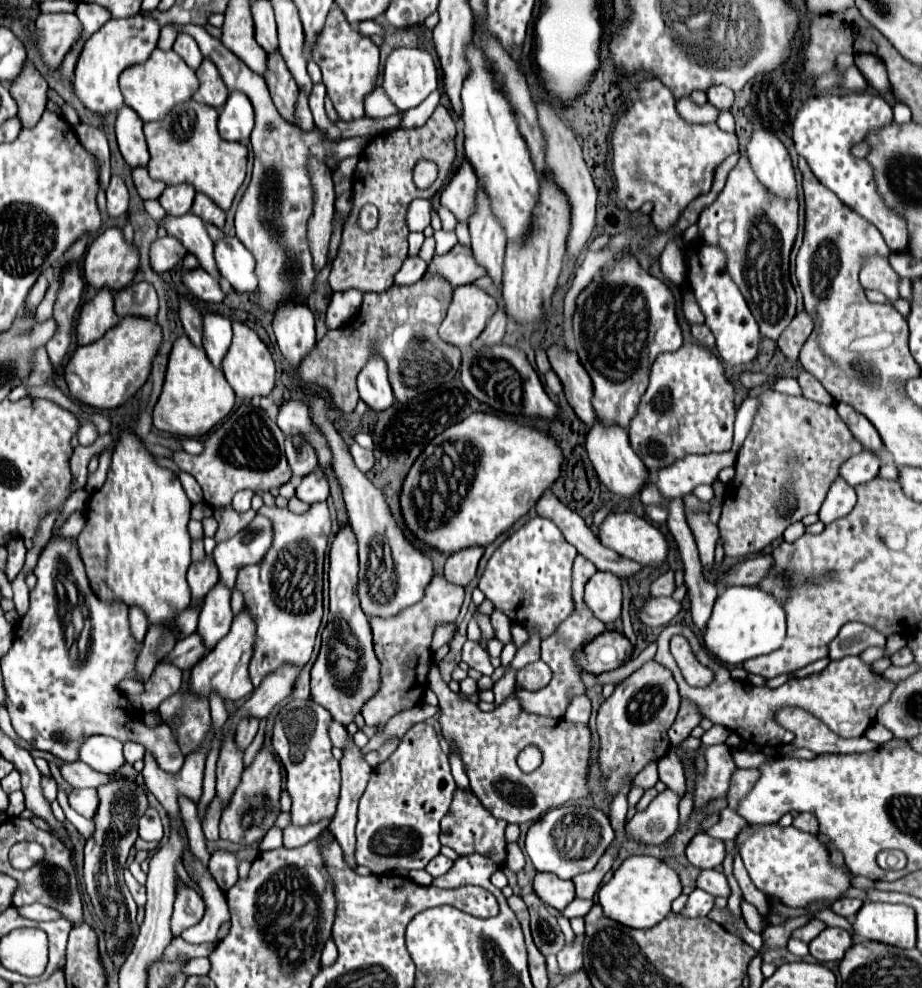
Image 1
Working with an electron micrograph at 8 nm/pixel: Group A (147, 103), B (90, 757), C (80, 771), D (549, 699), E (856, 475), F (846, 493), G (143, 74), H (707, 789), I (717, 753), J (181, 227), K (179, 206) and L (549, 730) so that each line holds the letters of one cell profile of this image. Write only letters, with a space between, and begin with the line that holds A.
A G
B
C
D
E
F
H I
J
K
L

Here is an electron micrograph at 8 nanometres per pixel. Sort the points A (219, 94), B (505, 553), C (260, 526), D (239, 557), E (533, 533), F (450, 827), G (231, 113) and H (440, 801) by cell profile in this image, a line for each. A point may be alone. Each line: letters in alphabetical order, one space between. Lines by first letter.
A
B E
C D
F
G
H

